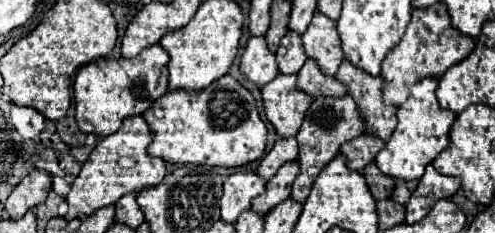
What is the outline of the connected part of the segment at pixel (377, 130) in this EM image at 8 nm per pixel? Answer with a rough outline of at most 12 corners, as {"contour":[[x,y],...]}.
{"contour":[[343,61],[335,79],[347,87],[365,133],[387,143],[397,109],[383,103],[381,77]]}

